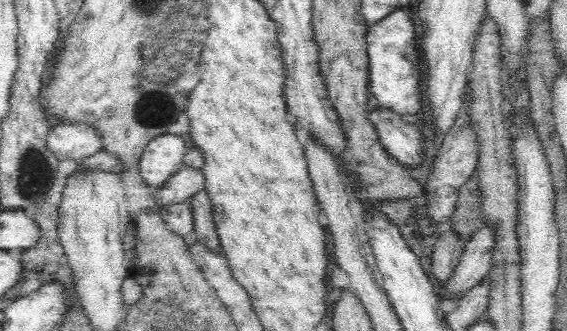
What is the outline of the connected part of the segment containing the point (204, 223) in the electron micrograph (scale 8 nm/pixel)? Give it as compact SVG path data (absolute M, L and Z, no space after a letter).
M201 190L189 199L189 204L193 214L194 230L191 239L213 254L220 254L222 248L215 229L212 206L208 193Z

